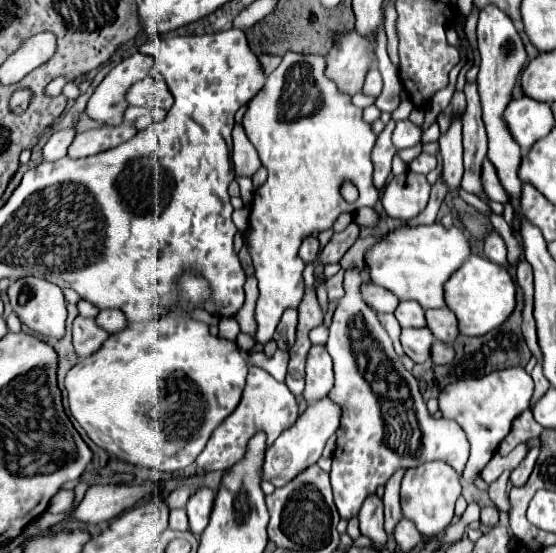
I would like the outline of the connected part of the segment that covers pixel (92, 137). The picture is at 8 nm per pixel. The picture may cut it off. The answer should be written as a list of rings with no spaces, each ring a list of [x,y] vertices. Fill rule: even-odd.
[[[122,123],[116,127],[100,127],[100,129],[90,129],[86,133],[78,133],[76,139],[72,141],[68,149],[68,157],[80,159],[88,155],[102,153],[106,149],[112,149],[136,135],[136,127],[132,123]]]

